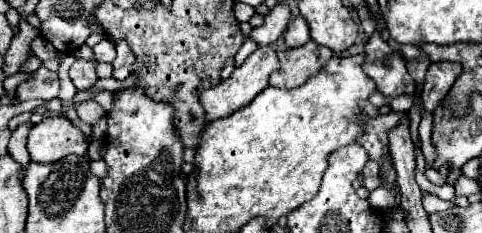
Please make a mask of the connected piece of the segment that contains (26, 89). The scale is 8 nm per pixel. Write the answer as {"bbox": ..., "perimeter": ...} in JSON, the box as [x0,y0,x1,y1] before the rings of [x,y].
{"bbox":[17,67,59,101],"perimeter":[[[39,67],[37,77],[33,81],[25,81],[17,87],[17,97],[19,101],[27,99],[53,99],[59,93],[59,77],[57,73]]]}

